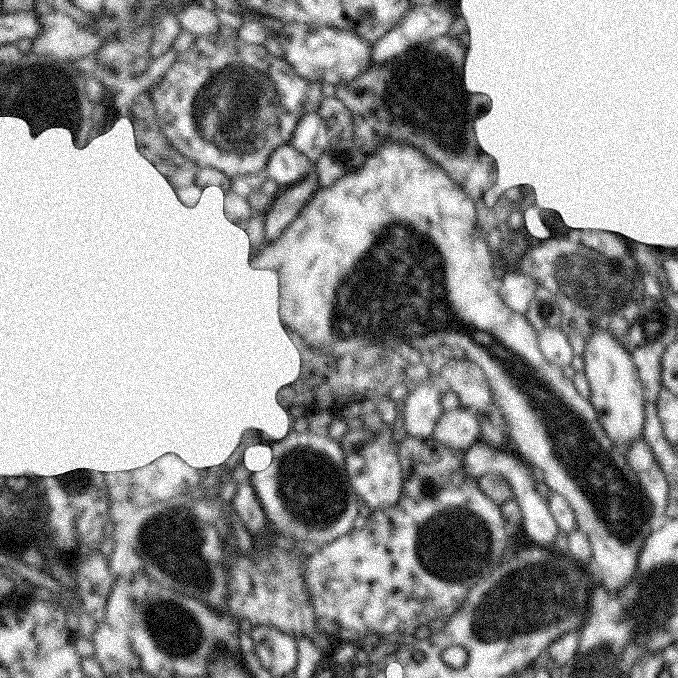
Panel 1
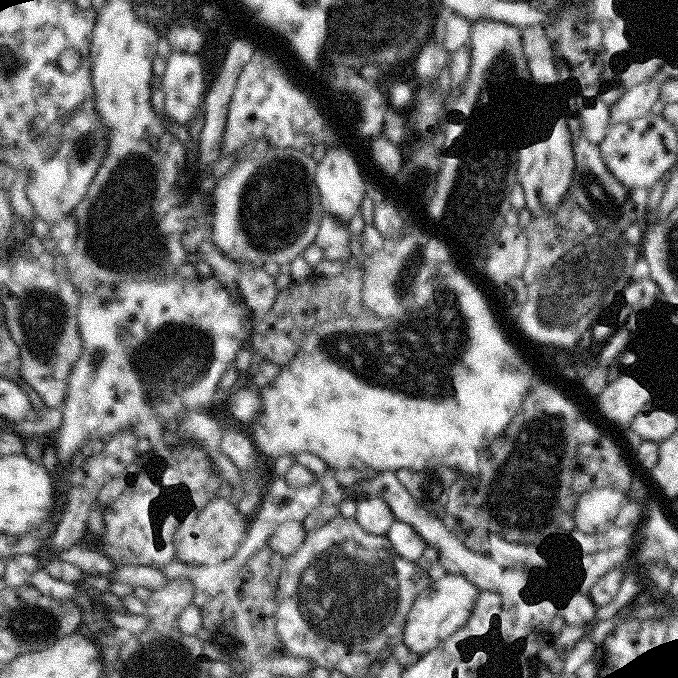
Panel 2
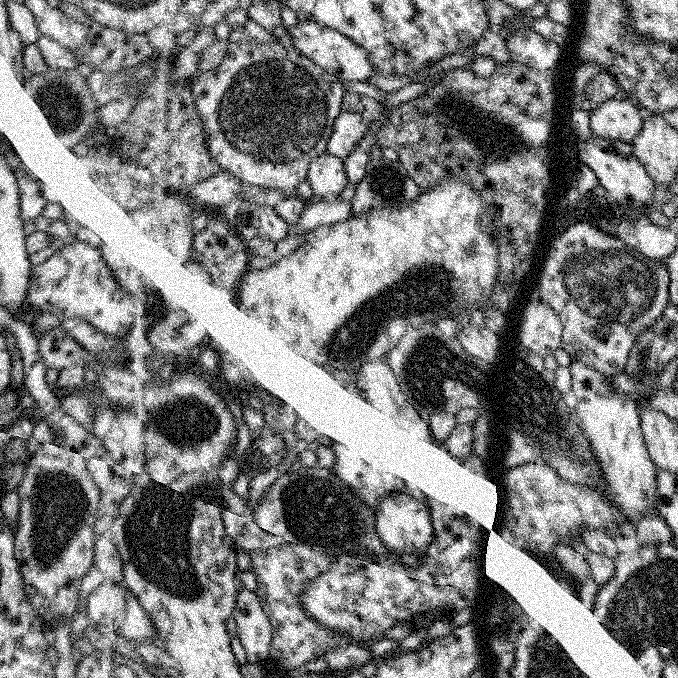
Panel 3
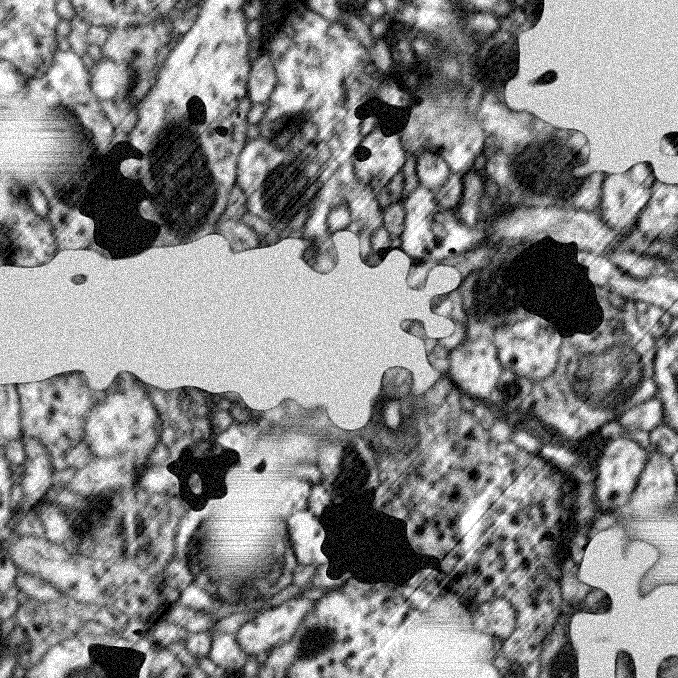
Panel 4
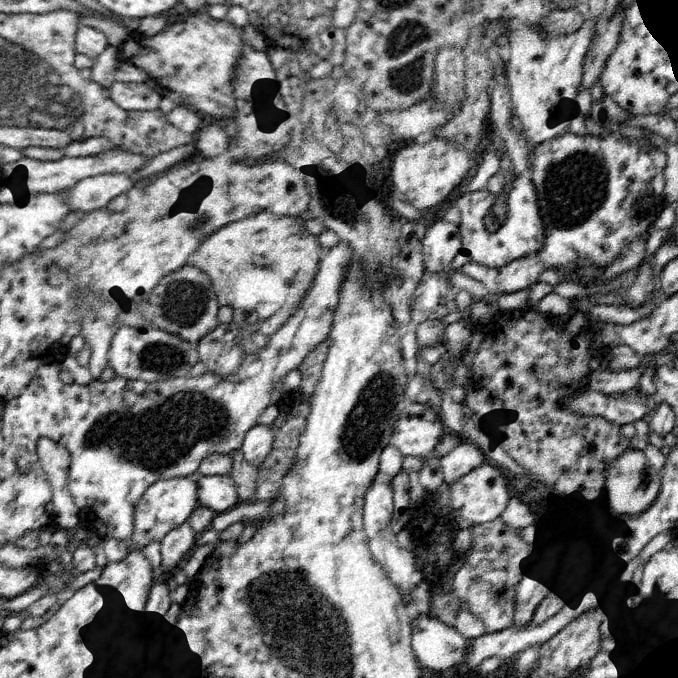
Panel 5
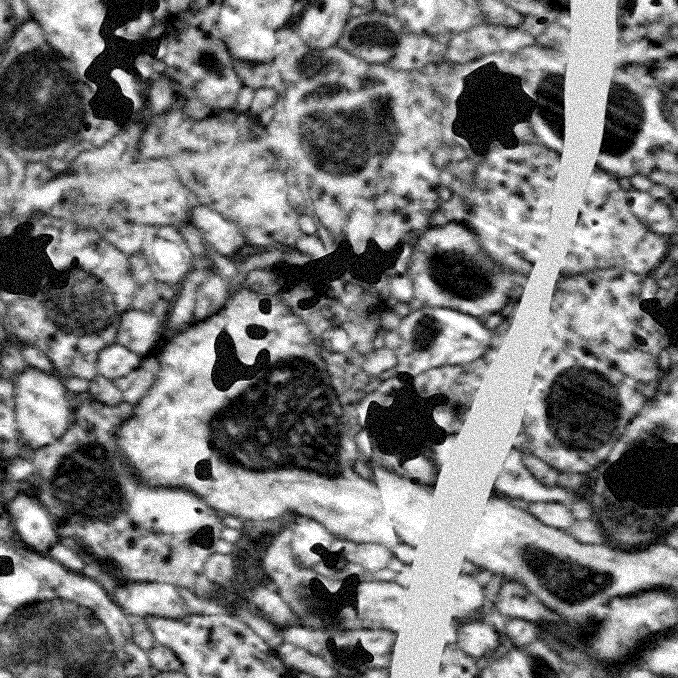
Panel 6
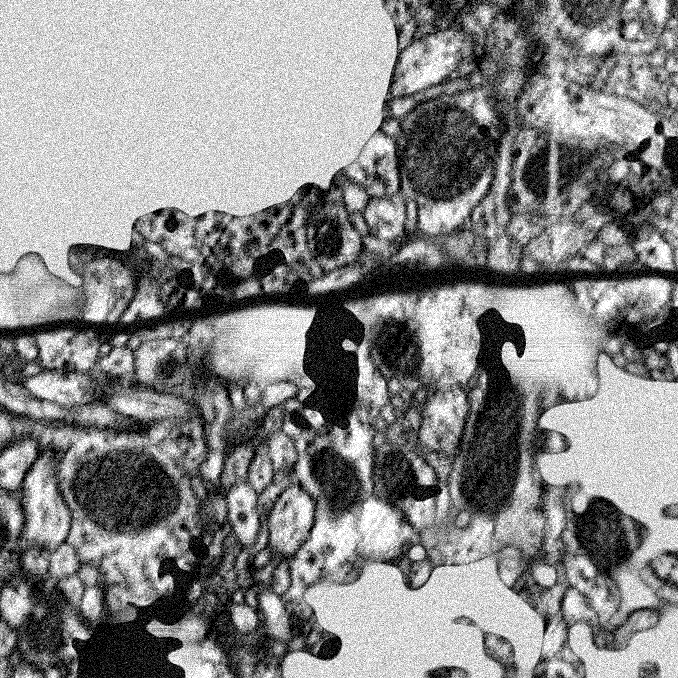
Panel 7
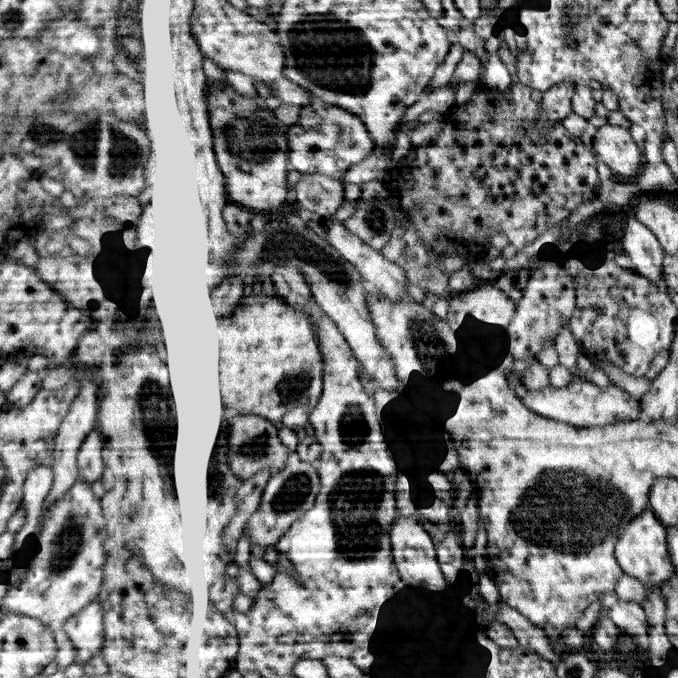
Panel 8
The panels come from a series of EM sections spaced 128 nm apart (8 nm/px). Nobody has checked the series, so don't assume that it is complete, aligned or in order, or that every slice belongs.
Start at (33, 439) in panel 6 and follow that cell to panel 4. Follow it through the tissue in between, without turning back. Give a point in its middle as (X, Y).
(259, 635)

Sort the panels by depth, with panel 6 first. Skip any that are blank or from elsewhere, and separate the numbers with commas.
6, 1, 2, 3, 4, 7, 8, 5

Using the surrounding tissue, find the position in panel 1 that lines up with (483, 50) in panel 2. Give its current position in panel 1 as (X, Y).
(598, 533)

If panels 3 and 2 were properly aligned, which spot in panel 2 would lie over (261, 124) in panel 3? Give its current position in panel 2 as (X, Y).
(327, 581)

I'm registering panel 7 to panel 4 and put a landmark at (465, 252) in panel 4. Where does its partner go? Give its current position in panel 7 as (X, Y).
(210, 401)

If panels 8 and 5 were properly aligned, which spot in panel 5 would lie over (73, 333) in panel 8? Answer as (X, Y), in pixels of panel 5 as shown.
(222, 119)

